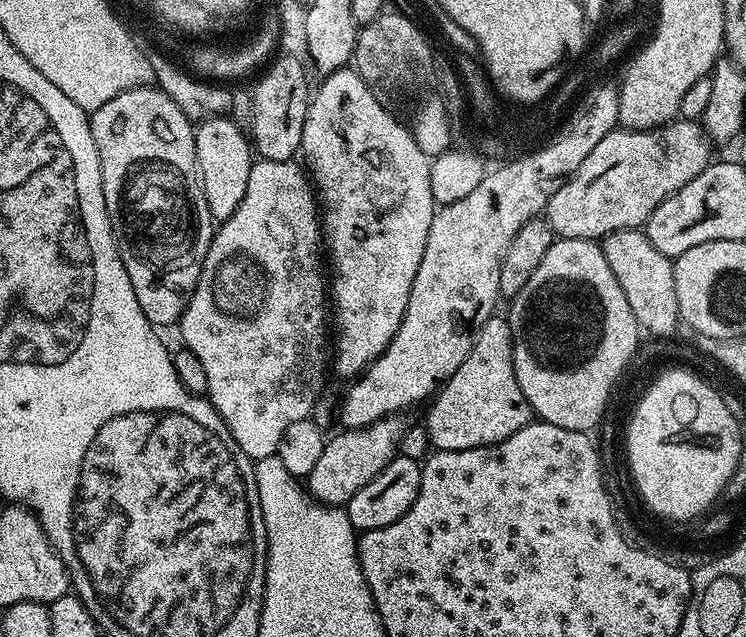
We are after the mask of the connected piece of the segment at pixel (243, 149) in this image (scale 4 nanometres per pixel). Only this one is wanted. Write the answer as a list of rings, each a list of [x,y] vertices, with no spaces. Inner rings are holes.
[[[224,114],[199,121],[195,134],[200,188],[204,191],[213,221],[223,222],[234,214],[234,210],[238,210],[238,202],[242,202],[242,194],[246,194],[246,182],[250,182],[250,170],[254,163],[254,148],[246,133]]]

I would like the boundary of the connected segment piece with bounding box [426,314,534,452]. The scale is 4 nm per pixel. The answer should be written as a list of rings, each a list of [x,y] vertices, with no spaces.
[[[493,314],[478,325],[470,354],[466,354],[462,366],[454,370],[452,377],[435,393],[427,408],[428,443],[441,452],[497,444],[525,428],[533,419],[532,407],[526,402],[522,386],[518,386],[516,381],[512,335],[503,315]]]

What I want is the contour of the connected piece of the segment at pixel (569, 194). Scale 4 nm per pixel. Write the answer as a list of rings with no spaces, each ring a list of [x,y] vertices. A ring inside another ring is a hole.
[[[677,118],[660,128],[646,130],[617,127],[616,131],[606,134],[606,138],[602,138],[594,150],[590,150],[586,162],[582,162],[576,173],[548,199],[547,222],[553,233],[562,240],[599,241],[611,232],[622,231],[624,228],[643,229],[650,214],[661,202],[686,186],[690,178],[698,178],[698,174],[702,174],[702,170],[708,167],[713,159],[711,147],[713,145],[703,127],[694,120]]]

